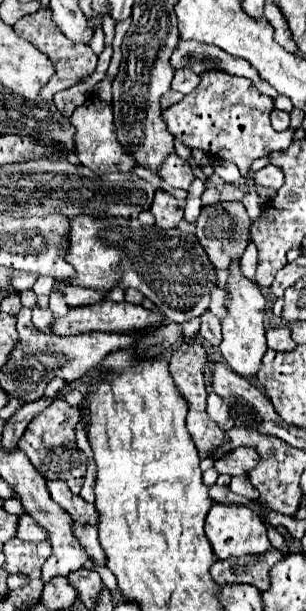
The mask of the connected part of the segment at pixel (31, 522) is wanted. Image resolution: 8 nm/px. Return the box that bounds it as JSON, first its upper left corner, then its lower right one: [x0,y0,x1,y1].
[17,515,47,541]

